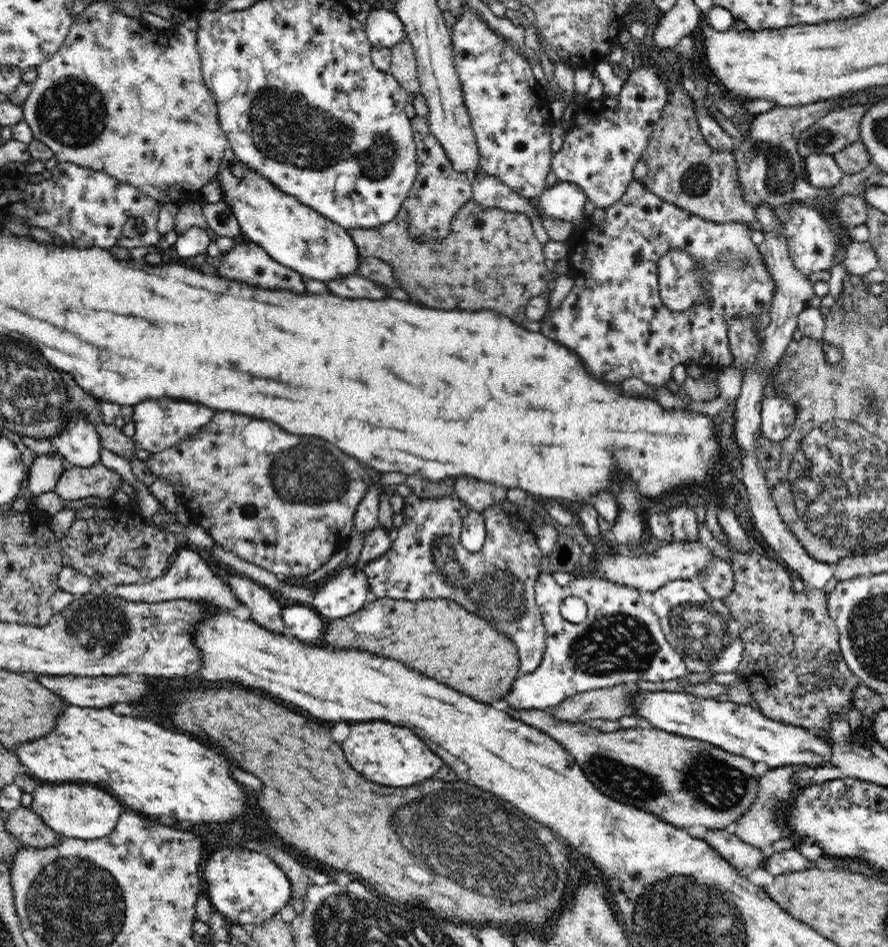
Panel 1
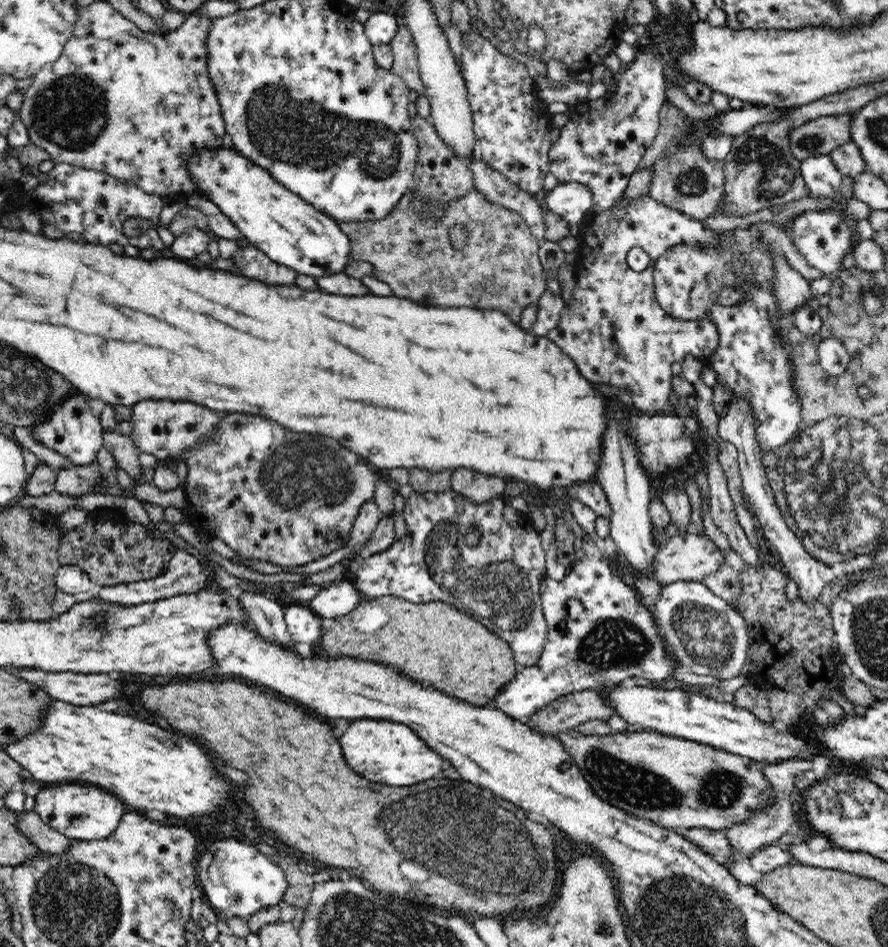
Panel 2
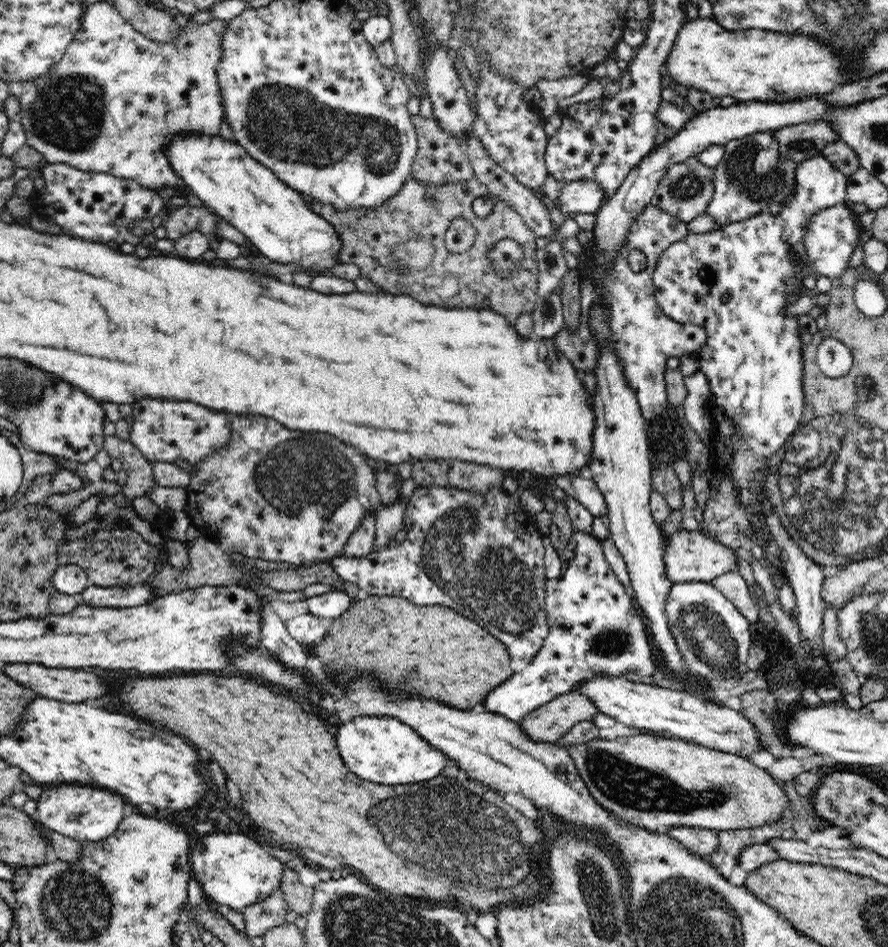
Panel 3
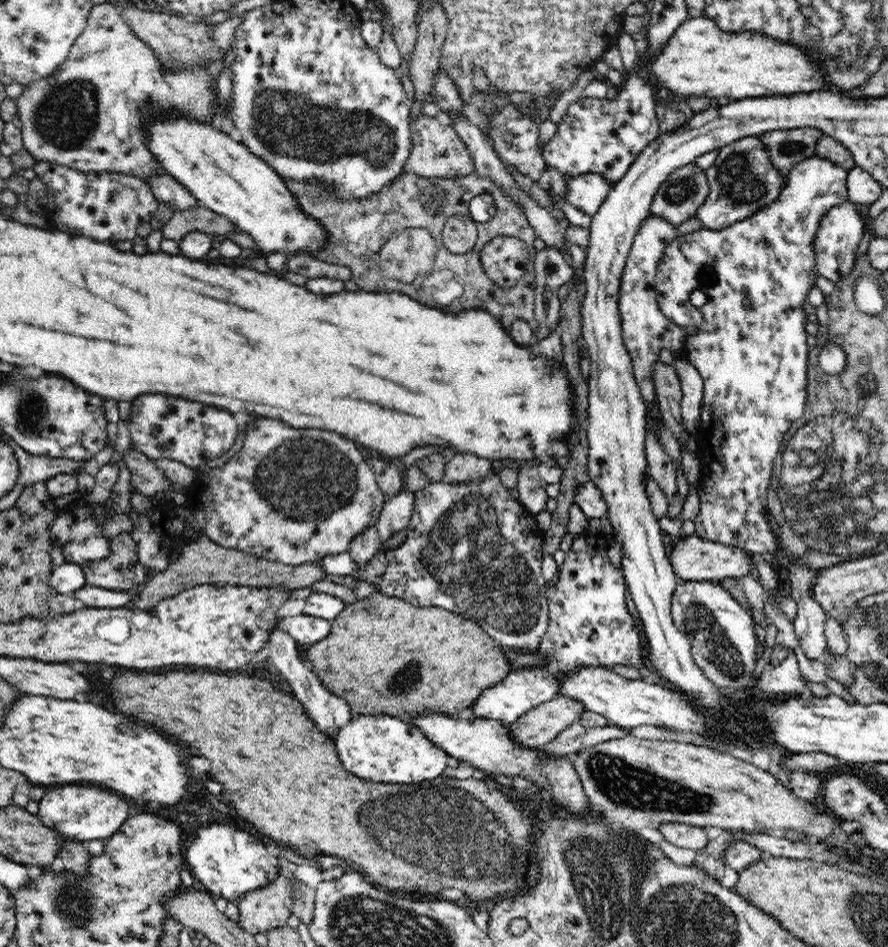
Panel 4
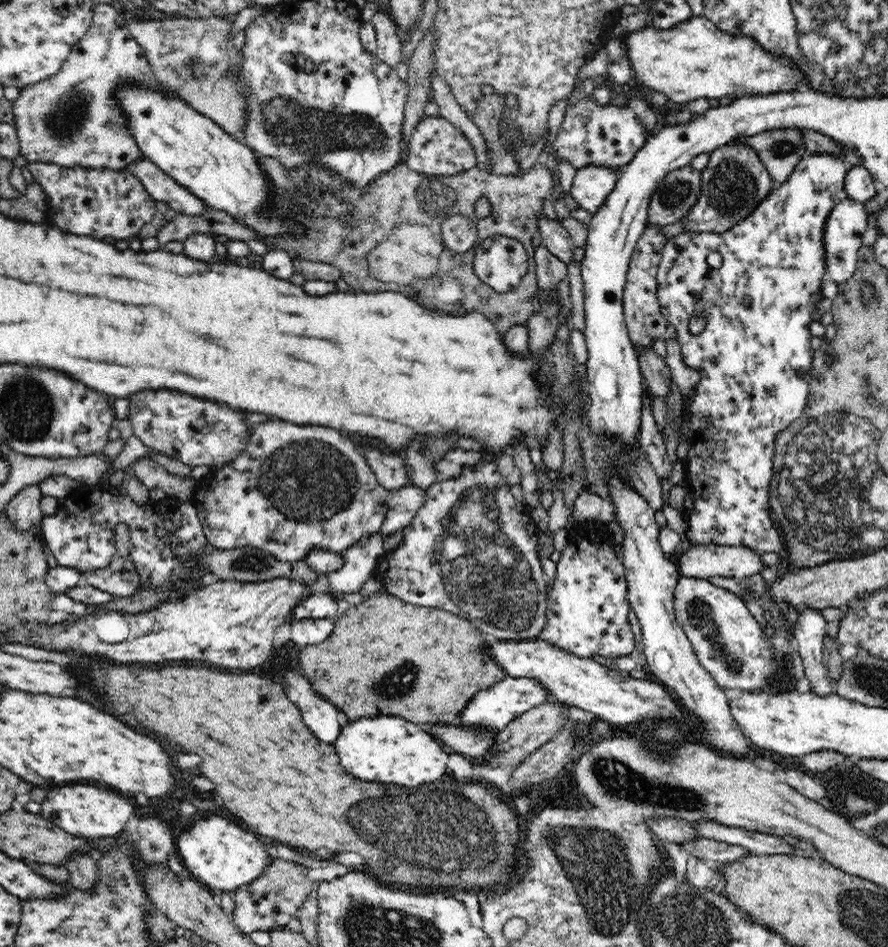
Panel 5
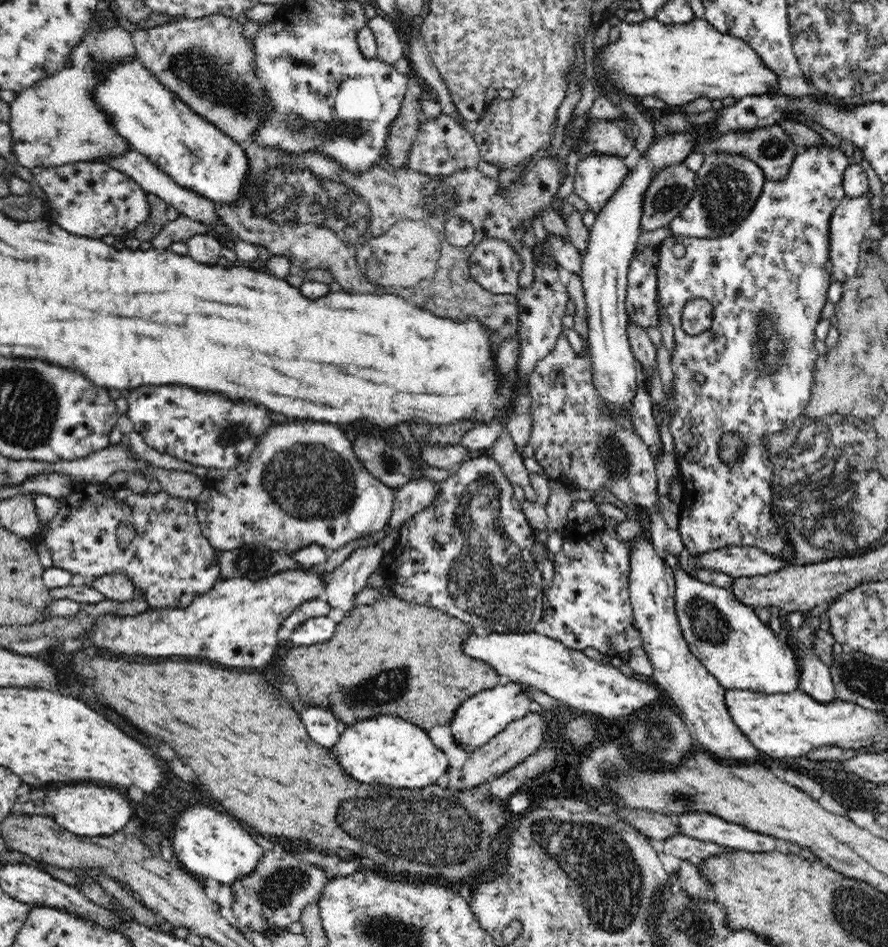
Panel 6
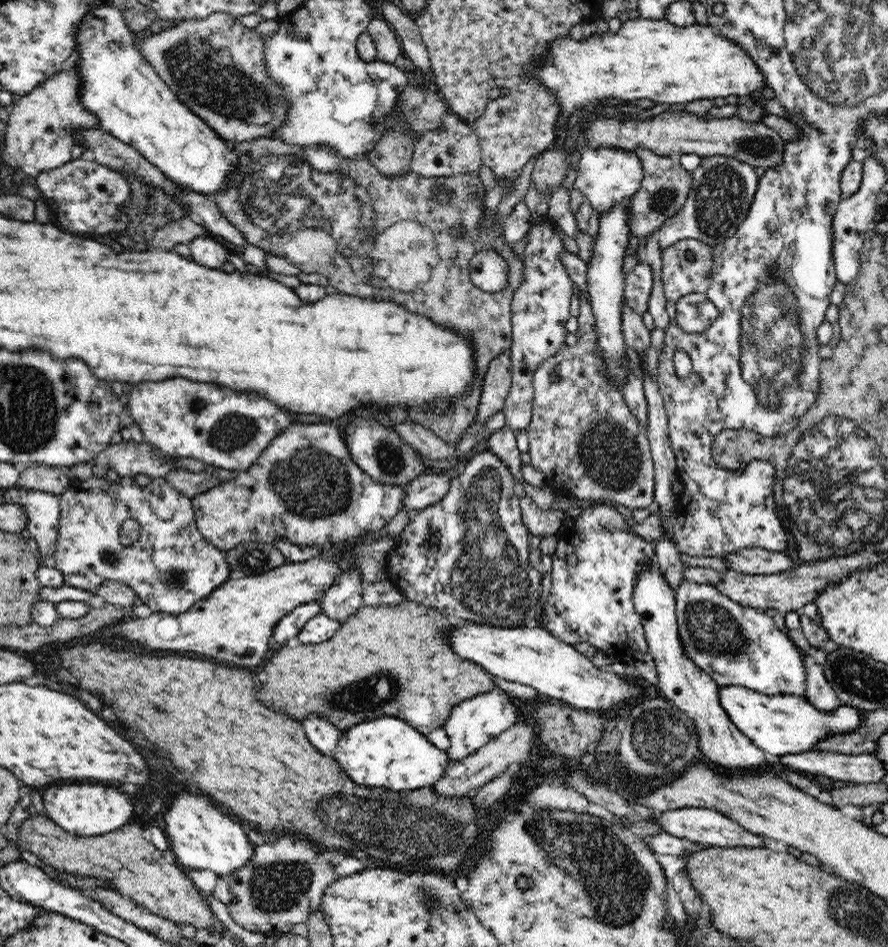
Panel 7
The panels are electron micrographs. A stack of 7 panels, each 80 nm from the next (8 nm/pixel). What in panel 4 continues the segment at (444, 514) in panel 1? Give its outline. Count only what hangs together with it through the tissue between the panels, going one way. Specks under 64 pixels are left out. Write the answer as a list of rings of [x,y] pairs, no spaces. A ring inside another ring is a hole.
[[[492,471],[489,475],[481,478],[479,481],[466,481],[461,483],[444,483],[442,481],[429,482],[426,486],[414,492],[414,510],[412,510],[412,518],[406,528],[407,537],[404,542],[398,545],[394,550],[381,550],[364,566],[364,568],[357,568],[356,563],[349,557],[347,553],[340,553],[337,555],[326,555],[319,560],[319,565],[324,569],[324,572],[336,579],[342,577],[354,577],[356,582],[361,580],[370,582],[376,587],[376,593],[387,596],[394,596],[404,599],[406,602],[414,606],[438,606],[438,608],[446,608],[450,612],[460,614],[466,620],[476,622],[482,630],[486,630],[494,642],[504,651],[536,651],[539,648],[542,637],[546,634],[549,627],[549,606],[547,605],[547,585],[548,581],[543,577],[541,571],[542,557],[544,556],[543,535],[539,526],[537,525],[535,515],[528,514],[526,507],[522,505],[519,499],[514,499],[510,495],[511,491],[502,484],[497,473]]]

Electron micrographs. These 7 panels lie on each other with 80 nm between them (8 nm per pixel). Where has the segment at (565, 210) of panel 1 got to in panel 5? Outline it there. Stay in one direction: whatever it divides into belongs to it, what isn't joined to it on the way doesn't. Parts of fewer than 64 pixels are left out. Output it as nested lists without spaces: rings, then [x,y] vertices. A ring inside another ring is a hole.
[[[586,165],[576,171],[571,186],[571,196],[580,208],[593,215],[614,190],[618,176],[618,171],[606,165]]]

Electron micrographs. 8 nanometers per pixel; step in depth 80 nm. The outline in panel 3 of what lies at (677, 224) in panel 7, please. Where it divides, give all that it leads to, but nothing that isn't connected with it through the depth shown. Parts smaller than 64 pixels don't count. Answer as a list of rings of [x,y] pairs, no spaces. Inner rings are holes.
[[[762,130],[762,132],[754,132],[750,136],[727,142],[724,156],[714,169],[714,194],[710,204],[706,207],[705,213],[710,214],[718,224],[729,225],[759,215],[763,211],[771,210],[782,204],[783,200],[791,195],[795,187],[796,165],[796,162],[782,160],[779,157],[773,131]]]

